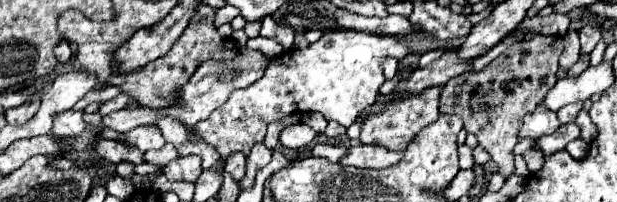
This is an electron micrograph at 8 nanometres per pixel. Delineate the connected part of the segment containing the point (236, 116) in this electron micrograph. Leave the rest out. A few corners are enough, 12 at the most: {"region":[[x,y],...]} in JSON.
{"region":[[328,31],[198,123],[248,155],[290,113],[356,123],[406,39]]}

